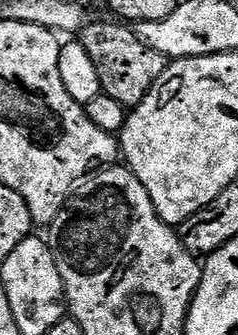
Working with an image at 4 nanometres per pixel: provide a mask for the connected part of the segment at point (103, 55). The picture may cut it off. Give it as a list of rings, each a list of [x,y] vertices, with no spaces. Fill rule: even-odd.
[[[111,21],[96,22],[93,26],[86,27],[78,35],[78,41],[81,46],[86,48],[90,60],[98,72],[103,93],[114,101],[120,102],[124,108],[135,108],[140,105],[140,101],[147,94],[153,93],[154,87],[165,77],[164,62],[166,63],[166,58],[161,51],[160,55],[156,48],[149,45],[147,41],[139,42],[135,32],[132,31],[135,29],[129,28],[119,21]]]

